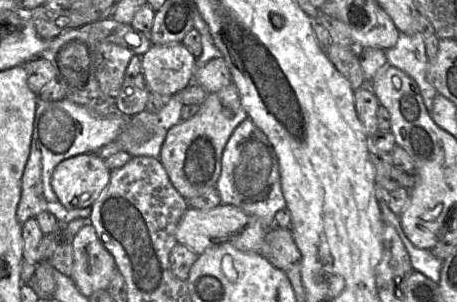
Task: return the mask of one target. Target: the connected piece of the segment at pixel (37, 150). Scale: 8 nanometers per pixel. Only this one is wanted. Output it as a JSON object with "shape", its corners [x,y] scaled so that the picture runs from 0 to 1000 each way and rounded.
{"shape":[[[147,325],[127,334],[81,328],[68,493],[48,583],[48,636],[37,685],[39,732],[50,745],[94,699],[114,705],[127,732],[144,738],[171,722],[193,722],[199,682],[151,695],[133,675],[112,613],[116,570],[144,526],[186,507],[217,507],[223,487],[263,447],[278,394],[263,368],[247,391],[214,391]]]}

